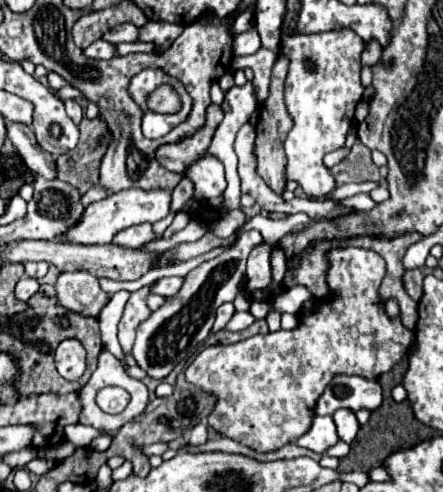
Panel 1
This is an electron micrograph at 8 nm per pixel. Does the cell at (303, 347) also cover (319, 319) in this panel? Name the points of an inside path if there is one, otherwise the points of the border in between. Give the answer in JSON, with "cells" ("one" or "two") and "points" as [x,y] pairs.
{"cells":"one","points":[[314,347]]}

